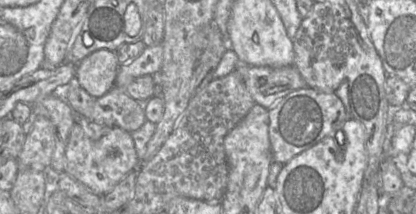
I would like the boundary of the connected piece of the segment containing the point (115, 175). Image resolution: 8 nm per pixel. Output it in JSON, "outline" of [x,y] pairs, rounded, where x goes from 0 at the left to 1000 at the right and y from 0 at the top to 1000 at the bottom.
{"outline":[[[180,575],[175,584],[156,734],[156,804],[236,911],[262,902],[308,808],[332,794],[339,762],[315,621],[272,589],[240,650],[221,654],[212,636],[204,575]]]}

